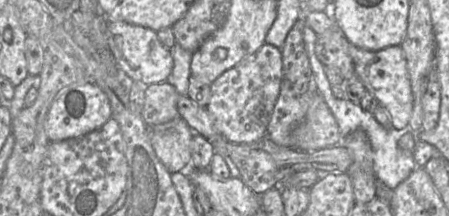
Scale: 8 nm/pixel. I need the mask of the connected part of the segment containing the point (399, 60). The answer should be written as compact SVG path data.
M347 44L348 53L352 59L355 76L362 82L365 89L388 112L393 129L400 130L409 125L413 109L413 94L409 80L407 63L400 45L370 51Z

